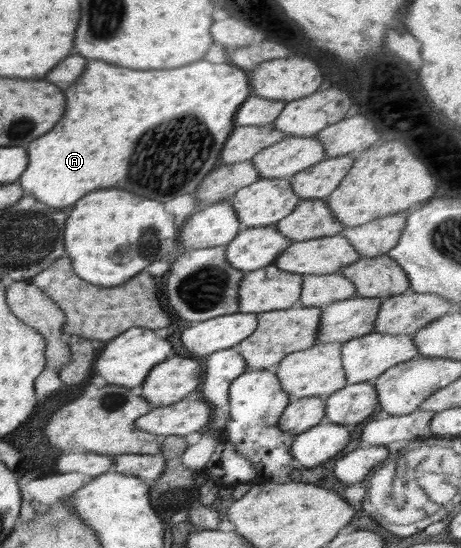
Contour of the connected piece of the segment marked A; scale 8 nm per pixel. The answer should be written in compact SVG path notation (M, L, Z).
M201 59L197 63L189 63L185 67L161 69L161 71L133 71L133 69L117 67L117 65L111 65L111 63L105 63L105 61L101 61L101 63L95 61L95 63L87 65L85 73L69 89L65 89L67 111L63 113L61 121L57 121L53 131L41 135L39 139L35 139L27 147L29 167L25 168L18 180L23 188L24 195L33 195L39 201L47 203L49 207L69 207L69 205L77 203L81 197L85 197L87 193L91 193L95 189L105 189L105 187L119 187L119 189L131 191L131 193L135 193L139 197L151 197L151 199L175 195L179 191L181 193L193 193L201 183L201 180L211 172L211 169L219 165L219 161L217 161L217 159L220 159L219 153L221 153L223 145L225 145L227 138L235 128L233 119L235 119L241 104L252 95L253 89L250 87L247 72L235 67L235 64L223 63L223 65L213 65L213 63L205 61L205 59Z

